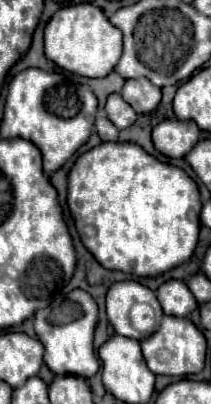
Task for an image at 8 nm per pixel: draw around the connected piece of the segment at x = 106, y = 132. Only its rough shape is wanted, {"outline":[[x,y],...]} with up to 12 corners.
{"outline":[[106,117],[96,119],[104,143],[118,141],[118,129]]}

